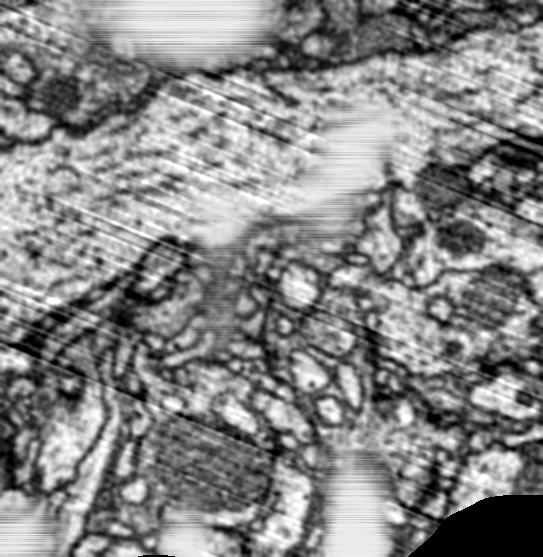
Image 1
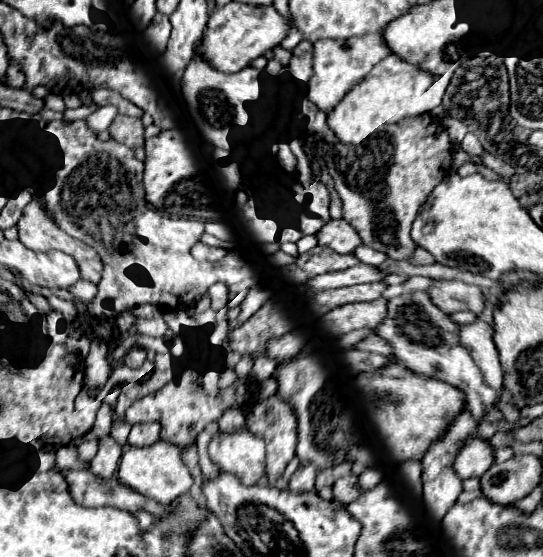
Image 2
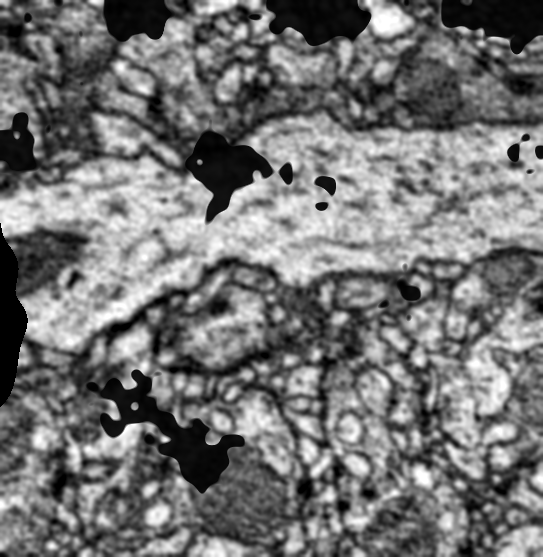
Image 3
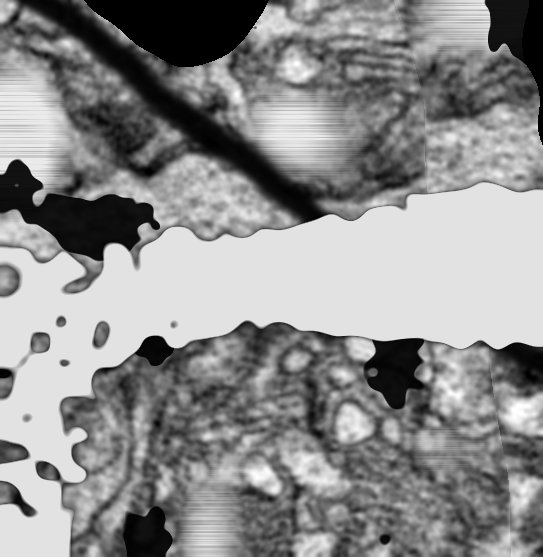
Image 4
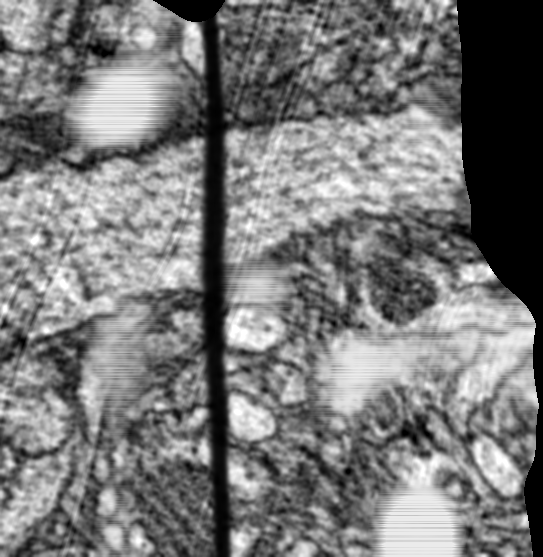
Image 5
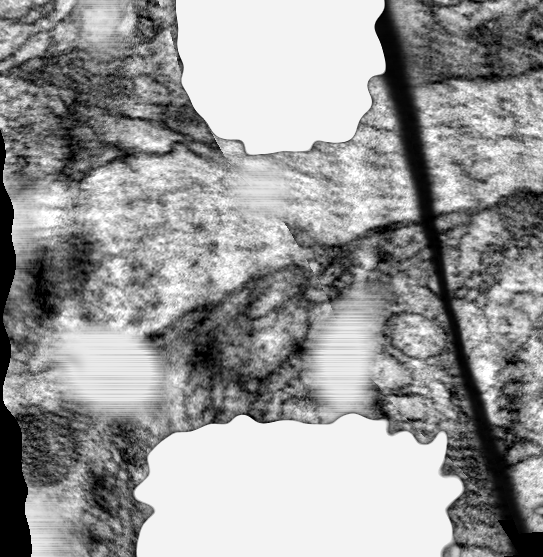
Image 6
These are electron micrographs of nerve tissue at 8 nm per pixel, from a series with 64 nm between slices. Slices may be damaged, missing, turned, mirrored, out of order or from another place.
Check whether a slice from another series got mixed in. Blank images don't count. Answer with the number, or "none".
2

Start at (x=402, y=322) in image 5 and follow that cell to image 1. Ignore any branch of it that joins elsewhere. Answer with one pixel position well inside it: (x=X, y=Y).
(x=479, y=233)

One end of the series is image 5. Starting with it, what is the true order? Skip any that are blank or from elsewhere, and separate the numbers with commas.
5, 4, 1, 6, 3

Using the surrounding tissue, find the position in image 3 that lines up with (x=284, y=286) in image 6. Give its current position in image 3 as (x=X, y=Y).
(x=235, y=288)

